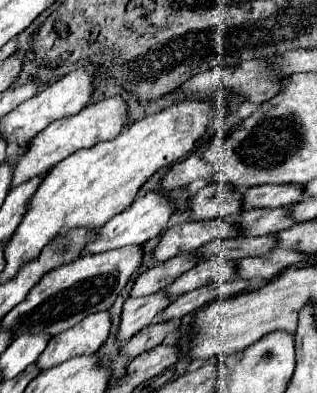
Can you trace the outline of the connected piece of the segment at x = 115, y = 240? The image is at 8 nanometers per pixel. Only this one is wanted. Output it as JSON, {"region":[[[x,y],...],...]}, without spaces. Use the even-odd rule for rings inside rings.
{"region":[[[151,191],[151,193],[143,195],[143,197],[137,197],[123,213],[115,215],[107,225],[101,227],[99,235],[85,245],[85,253],[95,255],[95,253],[111,251],[111,249],[121,249],[121,247],[127,247],[127,245],[141,245],[147,239],[157,237],[161,233],[161,229],[167,227],[167,221],[171,217],[171,213],[173,213],[171,203],[159,191]]]}

